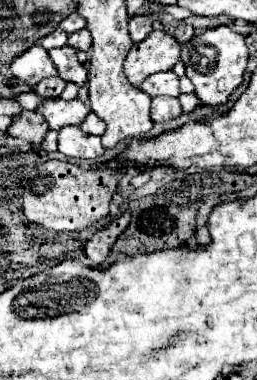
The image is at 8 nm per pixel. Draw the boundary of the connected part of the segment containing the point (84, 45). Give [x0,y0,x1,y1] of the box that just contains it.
[68,30,90,50]

